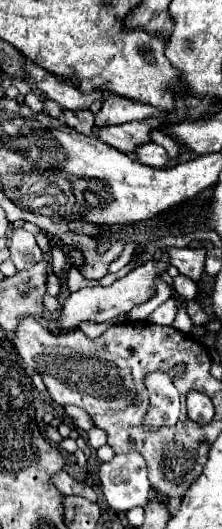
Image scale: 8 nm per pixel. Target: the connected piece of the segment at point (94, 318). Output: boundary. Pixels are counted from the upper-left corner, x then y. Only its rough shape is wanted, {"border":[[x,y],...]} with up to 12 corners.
{"border":[[168,255],[108,287],[70,293],[56,325],[104,323],[154,295]]}

